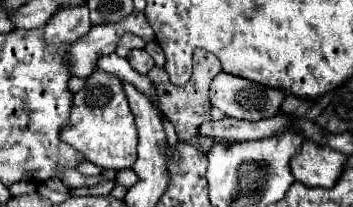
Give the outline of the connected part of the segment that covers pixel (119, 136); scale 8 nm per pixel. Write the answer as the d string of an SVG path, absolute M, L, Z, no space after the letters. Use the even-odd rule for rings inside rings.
M95 70L87 78L85 88L73 94L71 116L69 122L61 126L59 138L81 152L87 162L93 162L103 170L125 170L135 164L137 128L117 76Z

